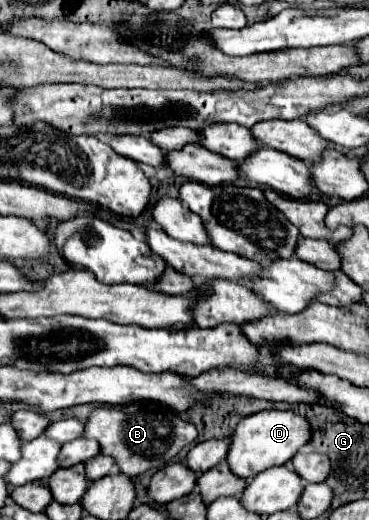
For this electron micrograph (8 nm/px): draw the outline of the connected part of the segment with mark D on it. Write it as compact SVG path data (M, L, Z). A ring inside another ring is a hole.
M259 411L241 419L233 429L231 447L227 451L227 463L237 477L249 481L269 467L285 465L309 439L311 427L301 415L293 411Z

